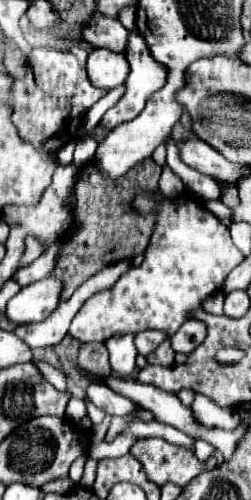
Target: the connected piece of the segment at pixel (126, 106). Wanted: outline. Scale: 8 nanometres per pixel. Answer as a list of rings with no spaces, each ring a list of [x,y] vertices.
[[[133,30],[129,34],[129,44],[125,46],[125,56],[127,56],[127,60],[131,64],[131,72],[129,72],[129,78],[125,82],[127,94],[111,110],[105,112],[103,120],[99,122],[99,126],[105,128],[105,130],[111,130],[111,128],[115,128],[115,126],[119,126],[123,122],[133,120],[141,112],[141,108],[145,106],[145,100],[151,96],[151,92],[161,90],[165,86],[165,82],[167,82],[167,68],[153,60],[153,56],[149,52],[149,46],[145,44],[145,38],[141,38],[141,34],[137,30]]]

